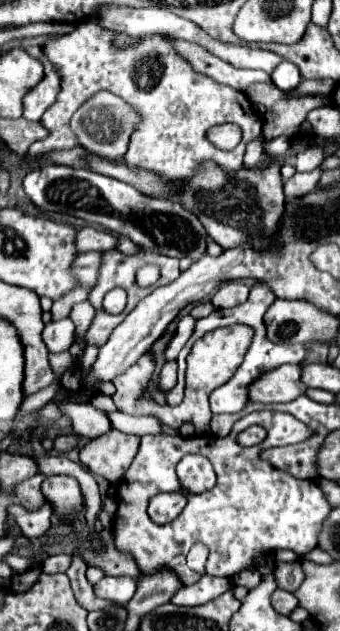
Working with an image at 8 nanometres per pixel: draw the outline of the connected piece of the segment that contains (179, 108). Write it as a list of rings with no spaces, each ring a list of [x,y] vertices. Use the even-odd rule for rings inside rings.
[[[86,22],[74,32],[50,40],[44,46],[44,54],[62,74],[62,90],[56,104],[50,106],[40,120],[40,124],[50,130],[50,136],[30,144],[28,154],[38,156],[52,148],[80,146],[78,138],[70,130],[72,114],[98,90],[110,88],[110,92],[122,96],[128,104],[138,106],[138,112],[144,116],[144,122],[132,134],[125,154],[128,166],[152,172],[162,178],[162,182],[176,188],[186,186],[206,160],[214,162],[228,174],[238,172],[242,168],[246,144],[260,136],[260,114],[250,104],[248,96],[192,70],[190,64],[176,54],[176,48],[170,44],[168,36],[144,36],[130,48],[116,48],[114,38],[116,34],[112,30]],[[216,124],[240,126],[242,142],[230,152],[222,152],[212,146],[206,132]]]

